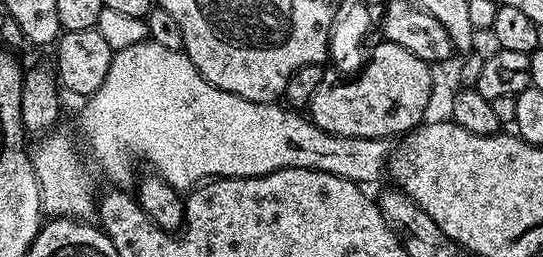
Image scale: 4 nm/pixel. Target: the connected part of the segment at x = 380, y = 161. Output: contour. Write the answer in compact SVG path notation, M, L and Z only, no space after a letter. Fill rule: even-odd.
M152 41L144 42L129 43L122 51L121 48L114 50L111 69L107 69L103 85L84 100L85 108L81 111L81 131L94 157L101 162L107 174L114 175L121 182L118 184L125 185L129 179L128 169L121 167L121 147L133 155L149 159L153 166L150 168L182 193L210 179L250 179L282 171L284 167L331 173L362 185L369 185L372 179L379 178L386 170L391 155L389 139L332 135L316 127L312 119L296 110L286 109L277 103L247 101L211 85L184 51L163 49L163 45Z

